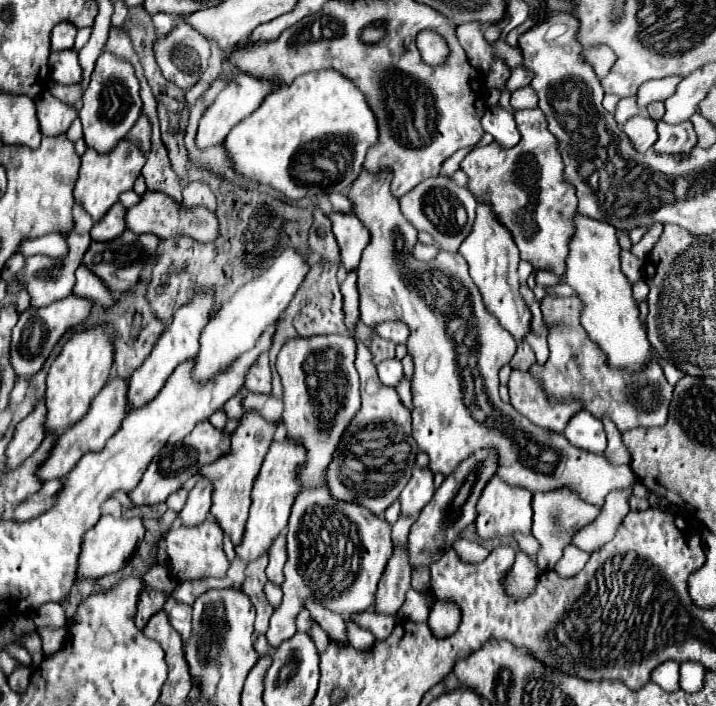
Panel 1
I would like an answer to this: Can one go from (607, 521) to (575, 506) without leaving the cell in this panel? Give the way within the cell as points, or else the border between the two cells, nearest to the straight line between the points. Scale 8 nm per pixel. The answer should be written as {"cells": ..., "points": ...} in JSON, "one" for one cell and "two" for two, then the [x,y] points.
{"cells":"two","points":[[572,543],[576,532],[594,522],[602,513],[602,507]]}

